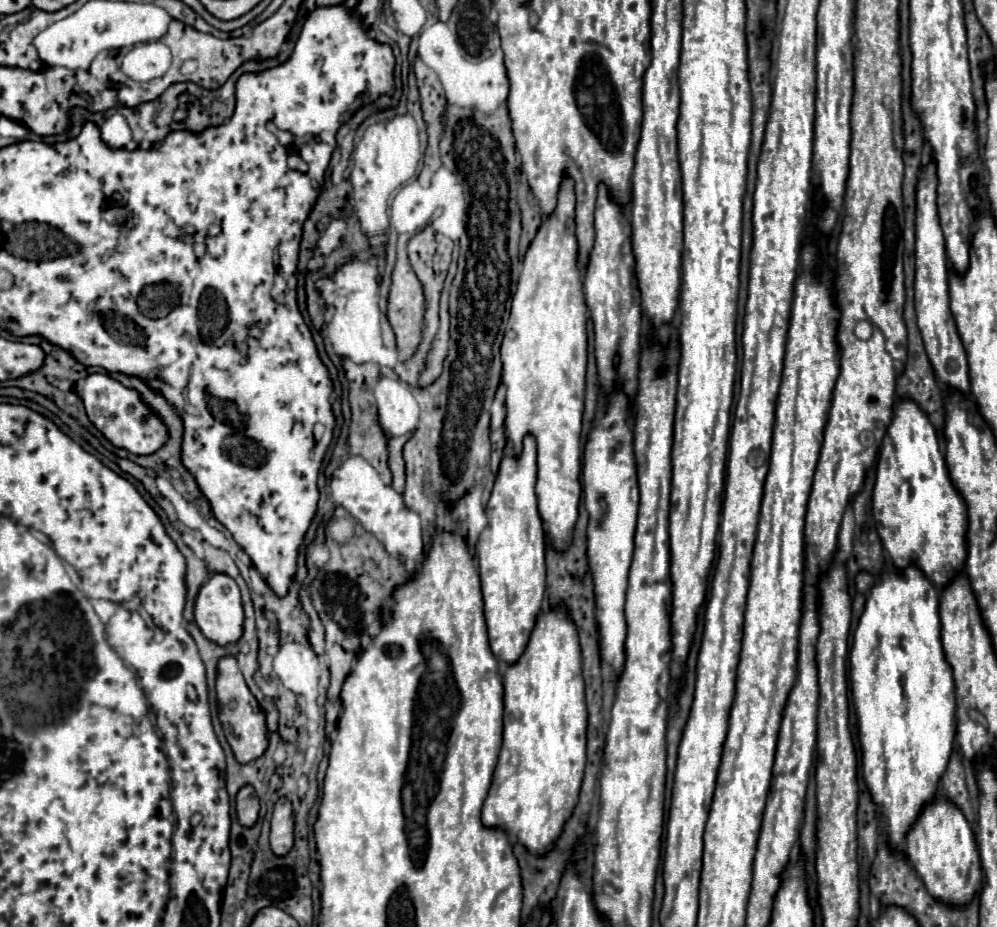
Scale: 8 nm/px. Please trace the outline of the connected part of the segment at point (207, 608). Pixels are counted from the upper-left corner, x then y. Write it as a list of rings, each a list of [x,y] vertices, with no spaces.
[[[211,574],[195,600],[195,622],[201,628],[201,632],[209,640],[225,646],[239,640],[243,632],[243,618],[245,616],[243,616],[243,606],[241,606],[241,594],[235,580],[231,580],[231,576]]]

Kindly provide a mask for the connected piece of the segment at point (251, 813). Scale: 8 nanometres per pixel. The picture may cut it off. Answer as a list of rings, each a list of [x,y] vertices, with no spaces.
[[[243,786],[237,794],[237,800],[235,800],[235,806],[237,806],[237,816],[239,816],[239,822],[243,826],[253,826],[257,816],[259,816],[259,798],[253,790],[253,786]]]

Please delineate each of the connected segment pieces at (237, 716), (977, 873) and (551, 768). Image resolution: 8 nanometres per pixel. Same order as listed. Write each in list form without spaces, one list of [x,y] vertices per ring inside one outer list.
[[[223,656],[219,660],[219,672],[217,672],[217,700],[221,706],[219,712],[219,720],[223,724],[225,730],[225,738],[237,758],[237,762],[247,764],[255,758],[259,758],[265,748],[267,748],[267,728],[265,728],[265,714],[259,708],[259,702],[255,700],[255,696],[249,692],[237,660],[233,656]]]
[[[945,796],[927,802],[905,836],[905,854],[929,894],[951,904],[967,904],[981,886],[981,864],[973,830],[957,804]]]
[[[551,608],[543,614],[539,614],[535,628],[531,632],[529,644],[523,652],[523,656],[515,662],[509,664],[505,674],[503,674],[503,686],[505,686],[505,716],[503,716],[503,748],[499,754],[499,762],[493,774],[493,782],[487,794],[487,800],[483,804],[483,824],[485,826],[493,826],[493,828],[501,828],[507,834],[517,836],[517,840],[521,844],[527,846],[529,852],[533,854],[543,854],[547,852],[553,842],[557,840],[557,836],[561,834],[561,828],[565,824],[565,820],[571,816],[573,806],[577,804],[579,798],[579,788],[581,788],[581,780],[583,780],[583,768],[585,768],[585,728],[587,728],[587,708],[585,708],[585,682],[583,682],[583,670],[579,664],[579,636],[575,636],[575,624],[571,624],[571,620],[567,620],[567,616],[563,616],[563,612],[551,612]]]

